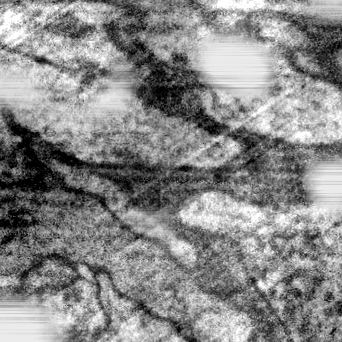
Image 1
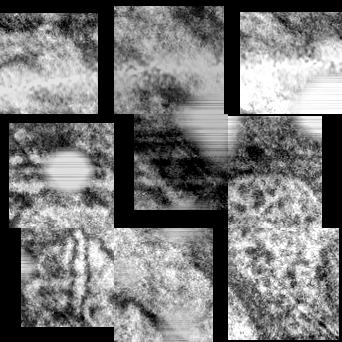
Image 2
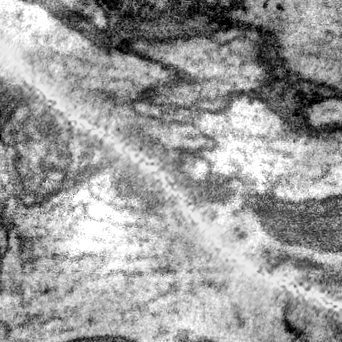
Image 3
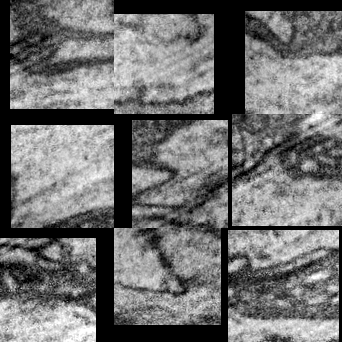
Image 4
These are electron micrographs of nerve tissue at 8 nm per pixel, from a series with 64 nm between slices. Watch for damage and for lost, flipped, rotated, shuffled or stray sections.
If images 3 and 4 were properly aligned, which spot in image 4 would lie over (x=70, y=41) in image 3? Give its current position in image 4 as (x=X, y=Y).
(x=254, y=50)

